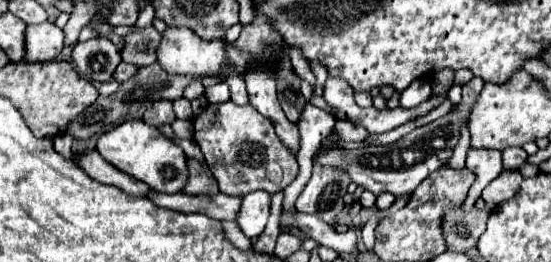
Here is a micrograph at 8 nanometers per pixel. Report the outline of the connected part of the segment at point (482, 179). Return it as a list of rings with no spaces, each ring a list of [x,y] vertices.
[[[472,148],[468,152],[466,158],[466,168],[474,170],[476,174],[476,182],[470,188],[470,198],[480,198],[480,192],[494,180],[500,176],[502,168],[502,152],[500,150],[476,150]]]

